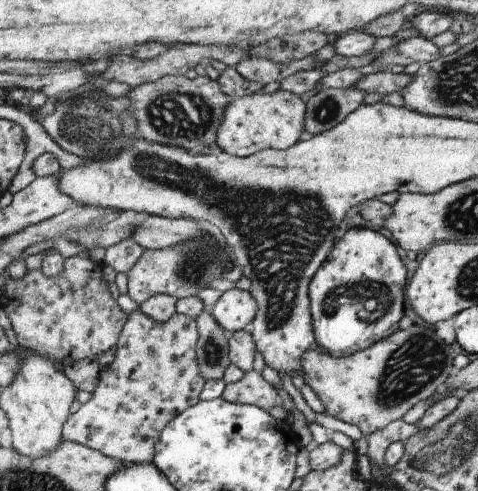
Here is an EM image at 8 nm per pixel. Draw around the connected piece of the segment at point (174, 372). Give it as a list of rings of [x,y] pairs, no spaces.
[[[142,309],[130,315],[127,326],[119,341],[117,359],[108,366],[101,375],[100,385],[98,386],[97,392],[93,394],[92,399],[82,406],[76,414],[73,414],[70,420],[68,420],[68,423],[63,427],[65,441],[81,443],[82,445],[91,447],[111,458],[125,463],[130,462],[134,465],[138,465],[141,462],[154,462],[156,450],[158,449],[158,444],[162,441],[164,430],[167,429],[177,417],[180,417],[183,413],[186,413],[189,409],[192,409],[201,402],[200,394],[204,392],[204,386],[206,386],[208,380],[203,376],[202,366],[199,364],[199,341],[199,323],[196,319],[188,317],[187,315],[177,313],[168,323],[152,320]]]

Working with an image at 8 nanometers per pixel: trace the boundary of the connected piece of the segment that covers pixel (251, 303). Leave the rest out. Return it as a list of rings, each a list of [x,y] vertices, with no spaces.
[[[233,289],[220,297],[213,316],[231,334],[244,331],[259,316],[259,302],[251,291]]]

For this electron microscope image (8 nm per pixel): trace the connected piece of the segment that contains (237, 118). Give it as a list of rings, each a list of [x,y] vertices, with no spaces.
[[[281,88],[271,94],[234,97],[219,133],[219,146],[235,156],[253,156],[267,149],[289,150],[308,137],[306,97]]]

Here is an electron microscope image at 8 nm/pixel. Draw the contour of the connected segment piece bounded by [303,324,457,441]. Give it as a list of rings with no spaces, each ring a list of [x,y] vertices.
[[[428,324],[413,325],[406,330],[398,329],[397,332],[376,342],[373,346],[346,357],[323,354],[318,350],[309,352],[303,361],[308,385],[318,395],[327,410],[327,415],[316,413],[317,424],[323,426],[328,432],[342,432],[353,441],[363,437],[369,439],[374,432],[383,430],[393,421],[402,419],[418,402],[432,397],[436,390],[439,390],[439,387],[457,372],[453,364],[454,357],[451,346],[438,338],[434,328]]]

